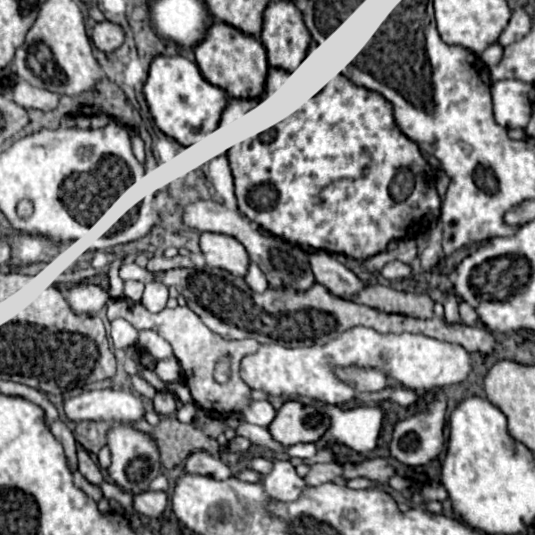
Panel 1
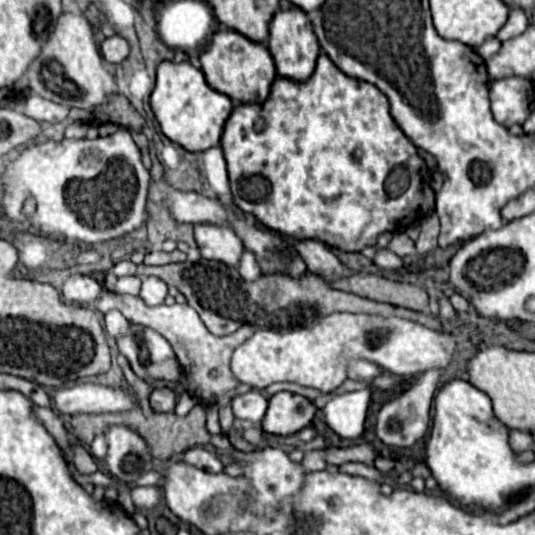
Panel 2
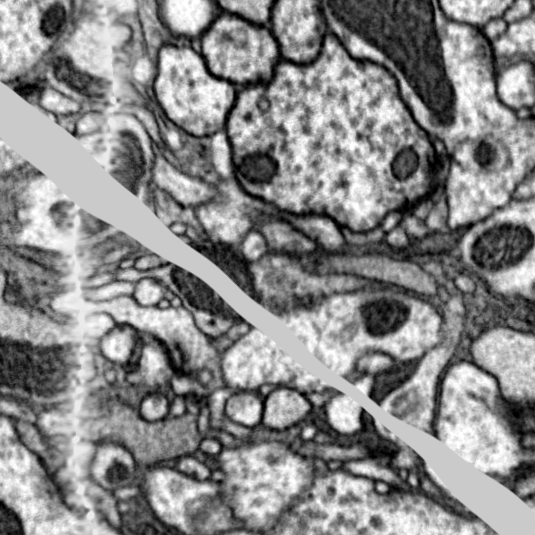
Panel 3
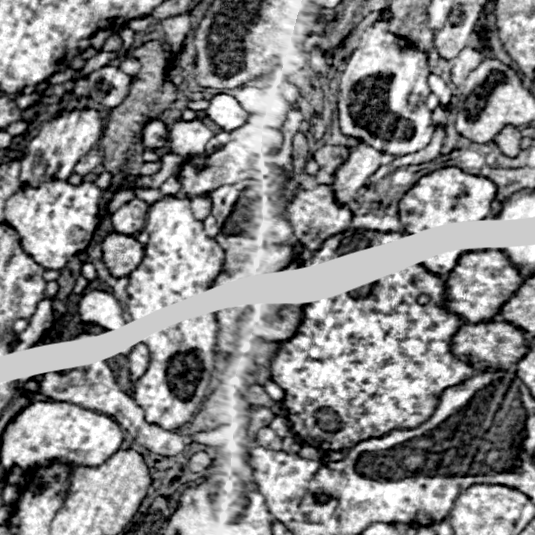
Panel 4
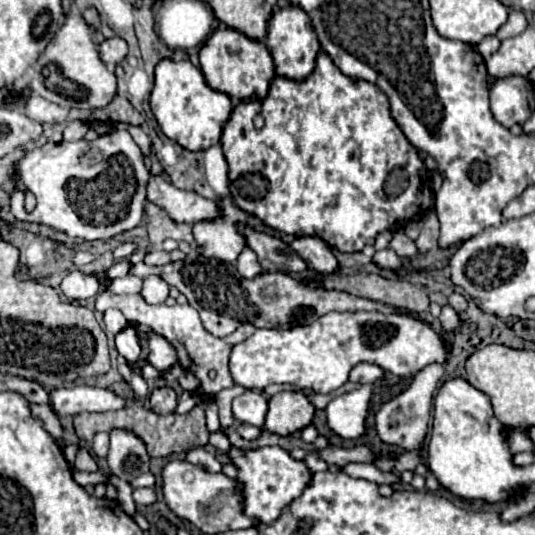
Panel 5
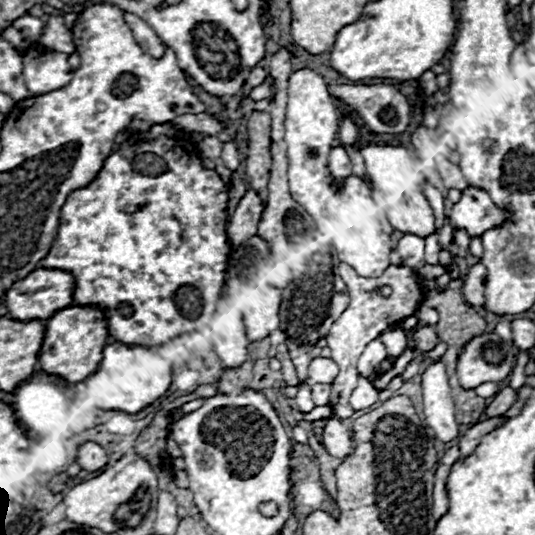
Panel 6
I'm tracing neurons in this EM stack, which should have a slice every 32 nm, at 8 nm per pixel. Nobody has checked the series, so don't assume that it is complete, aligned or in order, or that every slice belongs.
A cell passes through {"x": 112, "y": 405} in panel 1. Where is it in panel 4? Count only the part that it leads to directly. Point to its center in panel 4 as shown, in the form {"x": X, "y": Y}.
{"x": 176, "y": 28}

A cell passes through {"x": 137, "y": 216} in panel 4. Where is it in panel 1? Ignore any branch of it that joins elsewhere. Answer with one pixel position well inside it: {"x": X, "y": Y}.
{"x": 261, "y": 413}

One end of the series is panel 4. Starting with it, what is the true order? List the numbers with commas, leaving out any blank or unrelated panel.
4, 3, 5, 2, 6, 1

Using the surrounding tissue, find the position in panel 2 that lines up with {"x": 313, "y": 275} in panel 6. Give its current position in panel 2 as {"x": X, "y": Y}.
{"x": 246, "y": 304}

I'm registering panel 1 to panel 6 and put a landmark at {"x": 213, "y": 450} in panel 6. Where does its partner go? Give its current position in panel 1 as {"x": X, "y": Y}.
{"x": 92, "y": 162}

